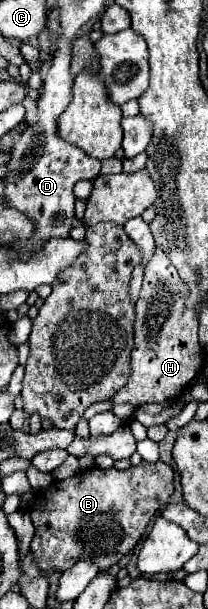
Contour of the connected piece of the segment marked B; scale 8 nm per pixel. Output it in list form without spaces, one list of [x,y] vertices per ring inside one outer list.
[[[141,462],[139,466],[131,466],[127,470],[91,468],[87,472],[77,472],[67,480],[57,480],[47,490],[35,492],[35,498],[29,504],[29,514],[35,526],[35,536],[31,542],[33,562],[43,572],[63,572],[73,566],[73,562],[79,562],[79,558],[91,558],[99,570],[111,570],[125,554],[137,546],[147,530],[147,524],[161,510],[161,506],[167,504],[171,494],[173,470],[165,462]]]

